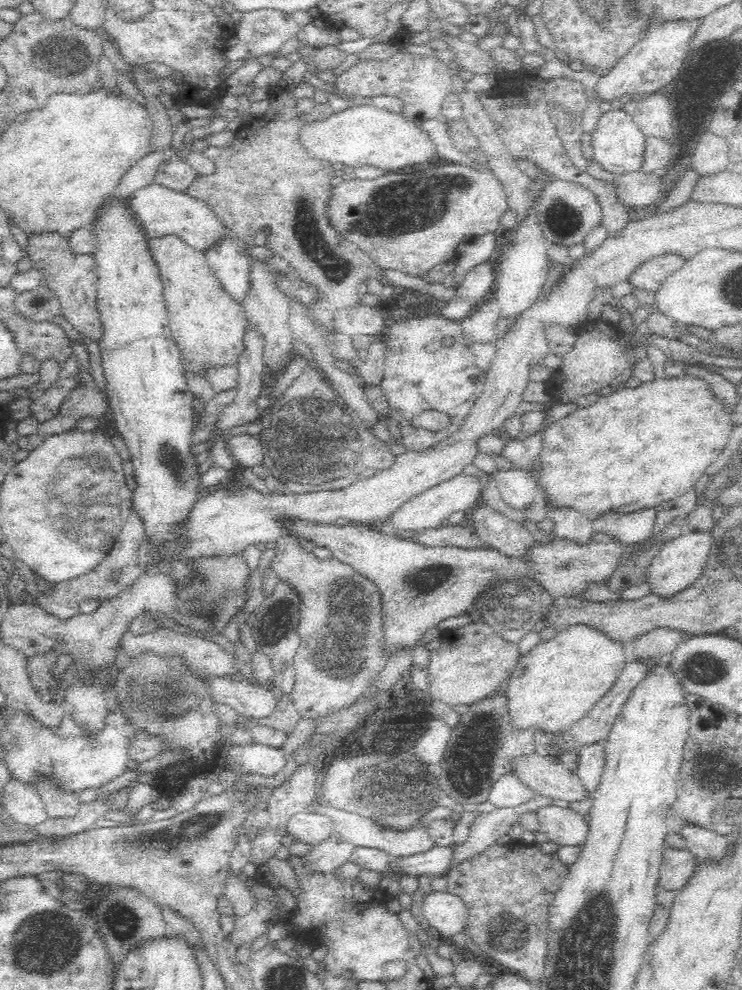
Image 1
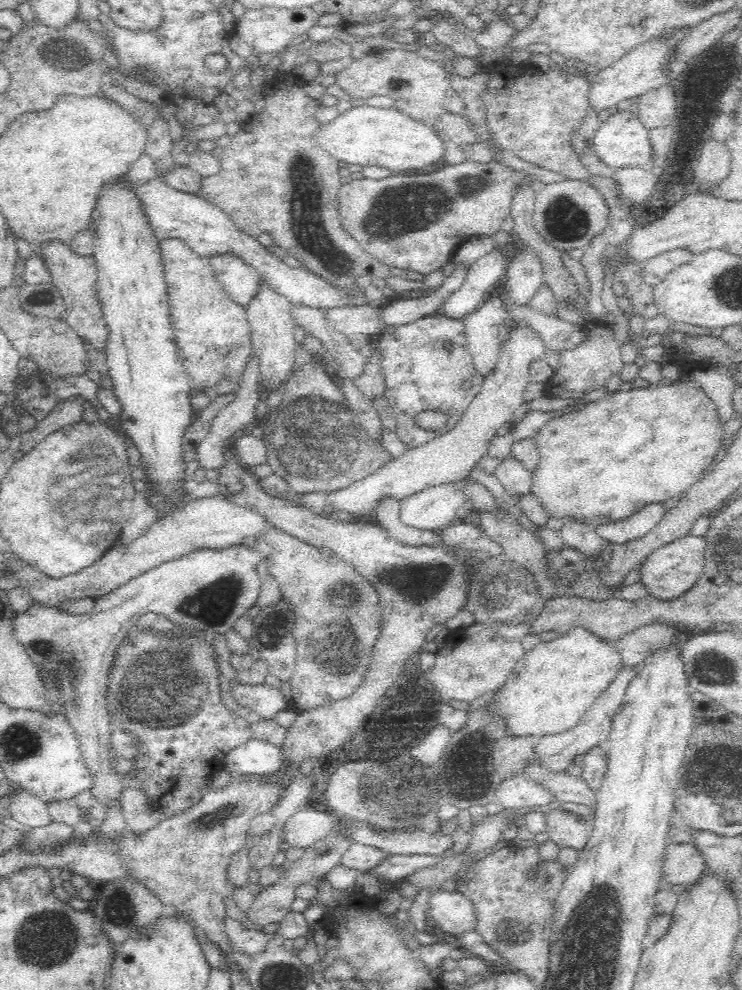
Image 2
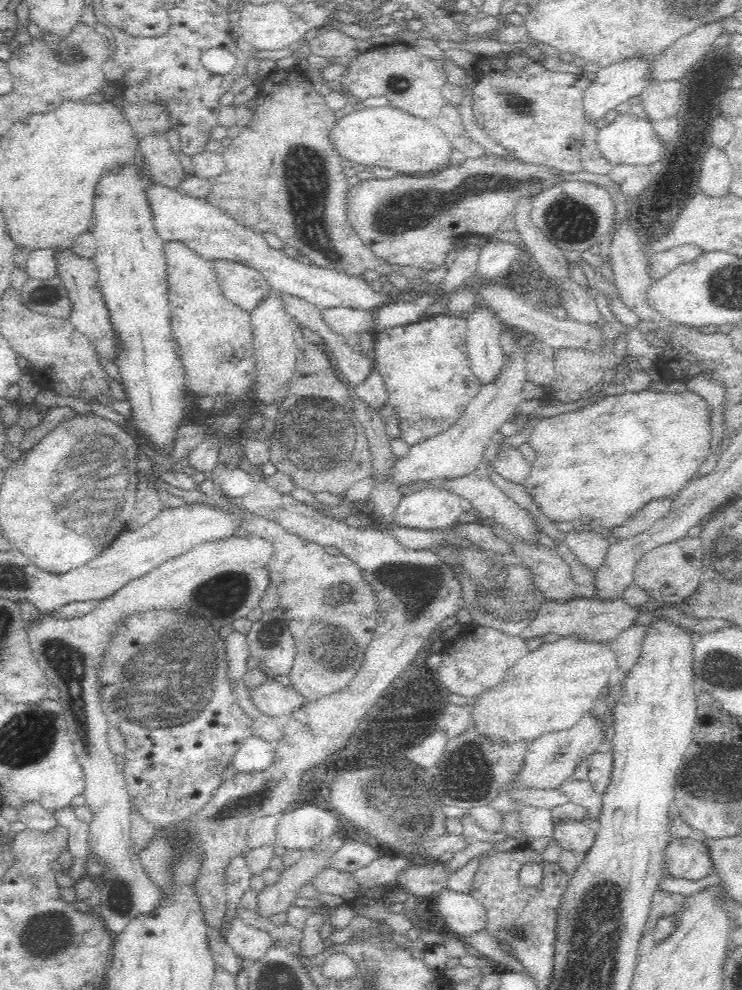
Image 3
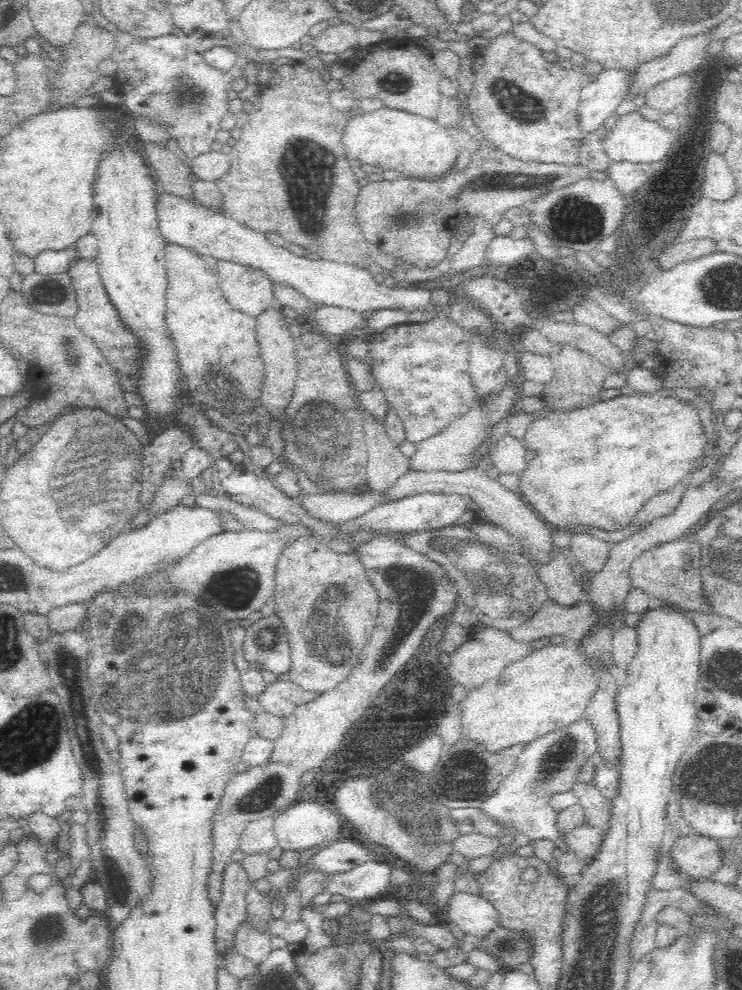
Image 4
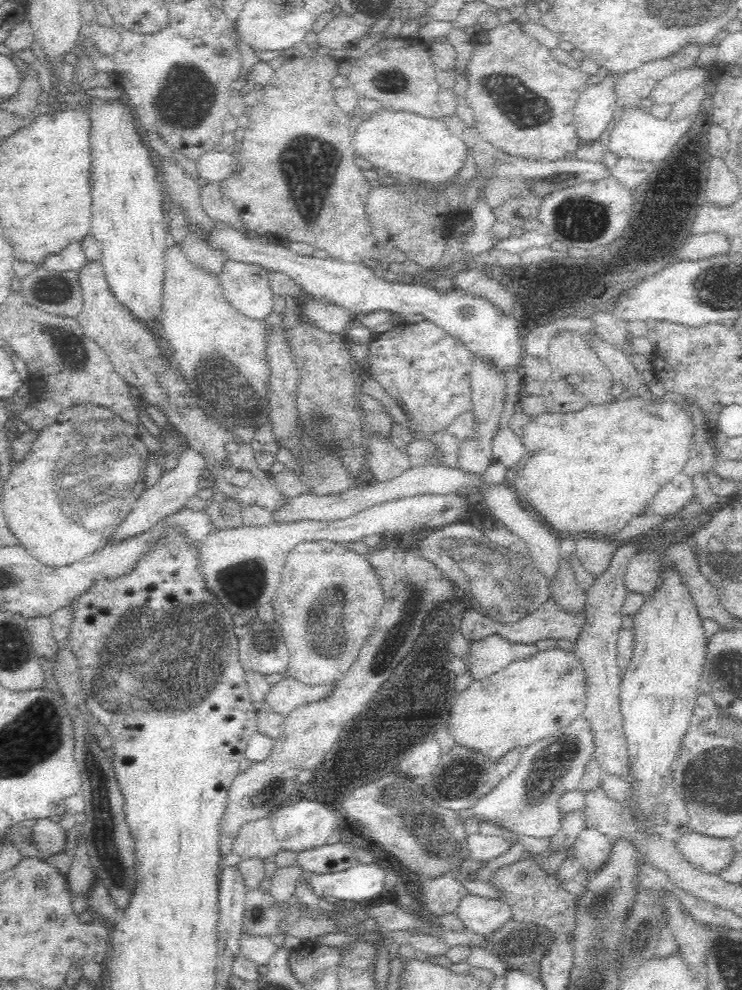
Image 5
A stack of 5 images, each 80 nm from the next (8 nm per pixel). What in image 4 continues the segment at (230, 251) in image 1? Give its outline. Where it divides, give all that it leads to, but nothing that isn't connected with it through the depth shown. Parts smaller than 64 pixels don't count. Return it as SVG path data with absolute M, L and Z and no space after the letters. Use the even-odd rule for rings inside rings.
M217 260L219 287L232 308L260 318L260 314L278 306L273 297L273 280L260 268L237 262Z

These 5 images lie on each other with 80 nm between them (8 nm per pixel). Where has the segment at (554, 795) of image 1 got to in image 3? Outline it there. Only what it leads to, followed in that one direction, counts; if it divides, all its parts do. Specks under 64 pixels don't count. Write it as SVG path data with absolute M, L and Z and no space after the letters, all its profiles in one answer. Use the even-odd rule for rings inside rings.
M572 779L571 781L566 781L562 785L561 792L568 794L573 804L586 809L587 822L594 827L598 824L602 807L604 807L604 800L603 796L596 792L589 780L578 781Z

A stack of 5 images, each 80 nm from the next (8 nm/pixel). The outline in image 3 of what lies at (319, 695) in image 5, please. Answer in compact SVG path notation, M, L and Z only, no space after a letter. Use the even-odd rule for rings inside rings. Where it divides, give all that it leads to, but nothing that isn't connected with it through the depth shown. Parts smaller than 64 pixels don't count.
M287 680L265 681L251 692L251 706L261 714L287 719L293 712L308 702Z

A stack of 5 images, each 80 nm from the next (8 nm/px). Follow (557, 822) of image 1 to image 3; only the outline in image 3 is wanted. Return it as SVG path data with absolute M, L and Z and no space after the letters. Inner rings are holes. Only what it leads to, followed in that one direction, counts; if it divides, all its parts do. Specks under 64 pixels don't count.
M586 821L562 823L555 825L555 840L563 850L573 852L583 859L595 843L596 830Z

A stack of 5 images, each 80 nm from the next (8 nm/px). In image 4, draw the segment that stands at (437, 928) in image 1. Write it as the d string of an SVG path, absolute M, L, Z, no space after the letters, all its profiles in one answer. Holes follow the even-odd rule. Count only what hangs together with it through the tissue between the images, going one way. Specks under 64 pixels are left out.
M456 893L447 915L462 932L481 938L501 925L503 910L480 895Z

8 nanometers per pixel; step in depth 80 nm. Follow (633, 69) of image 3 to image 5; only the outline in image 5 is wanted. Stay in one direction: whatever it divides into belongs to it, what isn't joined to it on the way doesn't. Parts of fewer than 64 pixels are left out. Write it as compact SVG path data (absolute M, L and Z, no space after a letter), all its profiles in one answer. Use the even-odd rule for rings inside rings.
M608 78L600 86L590 86L574 108L574 126L580 146L596 144L612 120L612 112L616 110L612 80L614 78Z

